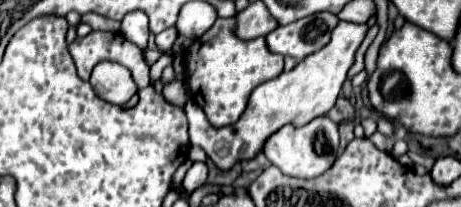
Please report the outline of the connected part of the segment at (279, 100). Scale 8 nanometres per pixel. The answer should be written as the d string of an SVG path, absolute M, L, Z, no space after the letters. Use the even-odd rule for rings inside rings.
M340 22L338 28L334 28L332 32L332 40L328 44L328 48L322 48L322 52L310 54L306 60L302 60L294 70L290 70L288 74L280 74L278 78L260 84L248 100L246 112L240 116L240 120L232 126L226 128L214 128L208 120L206 114L200 110L200 106L192 100L186 102L184 110L188 116L188 124L190 124L190 142L200 146L208 158L216 164L218 170L232 170L240 160L252 160L256 158L266 140L278 132L282 126L292 124L294 128L300 128L304 124L308 124L310 120L324 116L326 112L330 112L330 108L336 104L336 98L342 90L342 84L346 80L346 74L354 62L354 54L358 50L358 46L362 44L364 36L368 32L366 24L350 24L350 22ZM216 142L228 142L230 144L230 152L226 156L220 156L214 152L214 144Z

